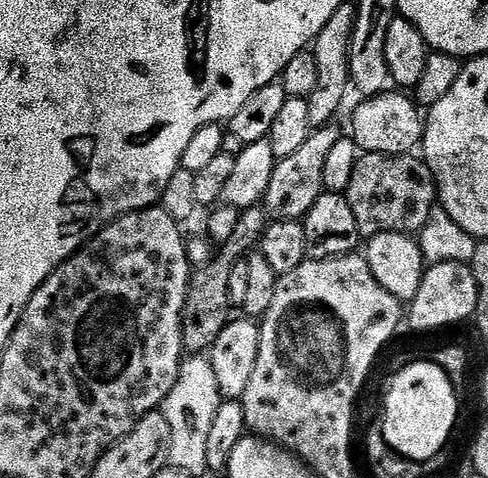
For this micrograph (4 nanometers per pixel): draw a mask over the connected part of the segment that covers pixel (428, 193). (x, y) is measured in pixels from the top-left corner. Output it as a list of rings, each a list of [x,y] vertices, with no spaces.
[[[366,152],[358,155],[355,174],[344,195],[355,210],[355,222],[362,237],[378,236],[384,232],[420,233],[435,209],[439,197],[433,172],[424,159],[416,155],[388,156]]]

